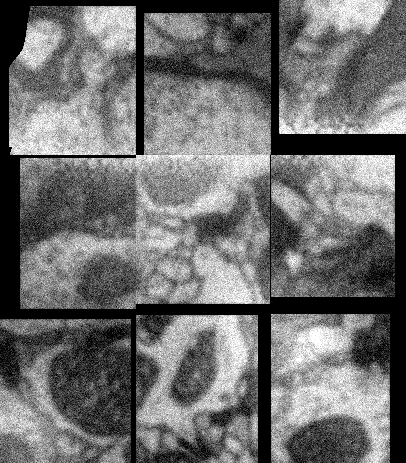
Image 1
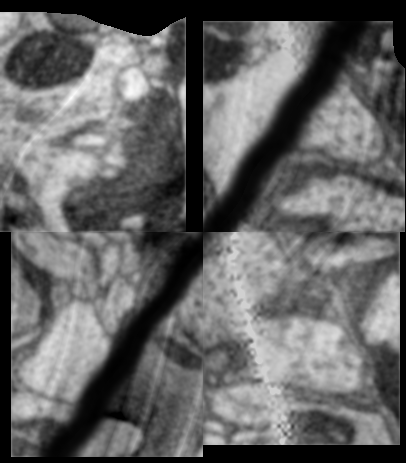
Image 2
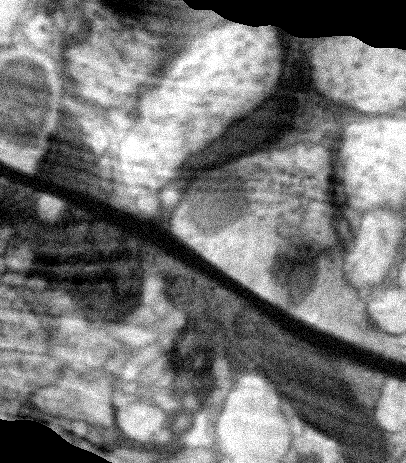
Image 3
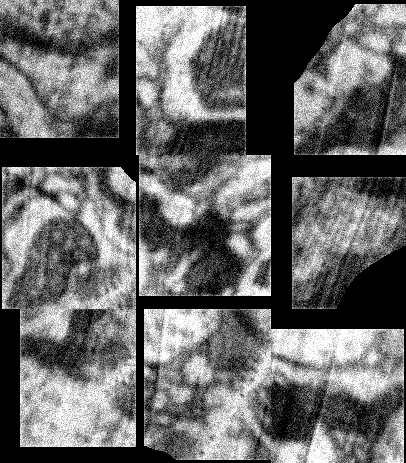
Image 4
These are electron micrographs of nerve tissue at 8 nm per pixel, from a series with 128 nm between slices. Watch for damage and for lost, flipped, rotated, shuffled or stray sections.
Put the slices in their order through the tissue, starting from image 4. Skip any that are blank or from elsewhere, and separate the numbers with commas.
4, 1, 2, 3

